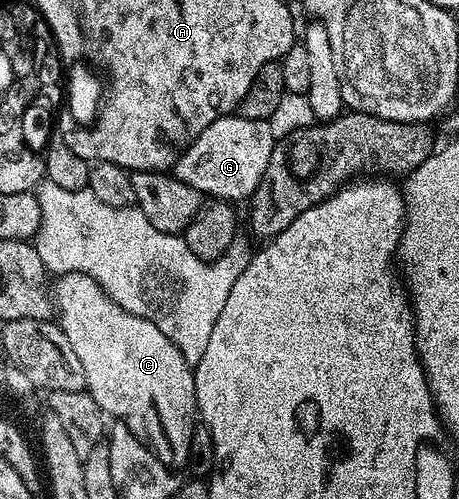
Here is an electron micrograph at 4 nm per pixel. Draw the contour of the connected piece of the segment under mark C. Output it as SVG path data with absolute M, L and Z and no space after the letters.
M78 274L58 275L56 276L55 282L51 287L51 298L55 304L55 315L59 320L59 325L63 329L63 333L67 337L67 341L71 341L71 349L75 349L75 357L79 357L79 365L83 365L85 390L88 391L90 397L101 406L101 409L105 412L106 416L126 423L126 425L128 425L130 429L148 445L150 451L157 456L157 460L161 462L164 467L170 469L178 469L177 467L184 468L189 462L189 450L191 449L193 428L198 426L199 423L197 398L195 397L195 381L193 380L193 367L185 360L183 353L173 344L171 339L169 337L163 337L163 333L159 333L159 329L155 324L151 321L147 321L143 317L139 317L135 313L127 313L127 309L123 309L119 306L91 277Z

